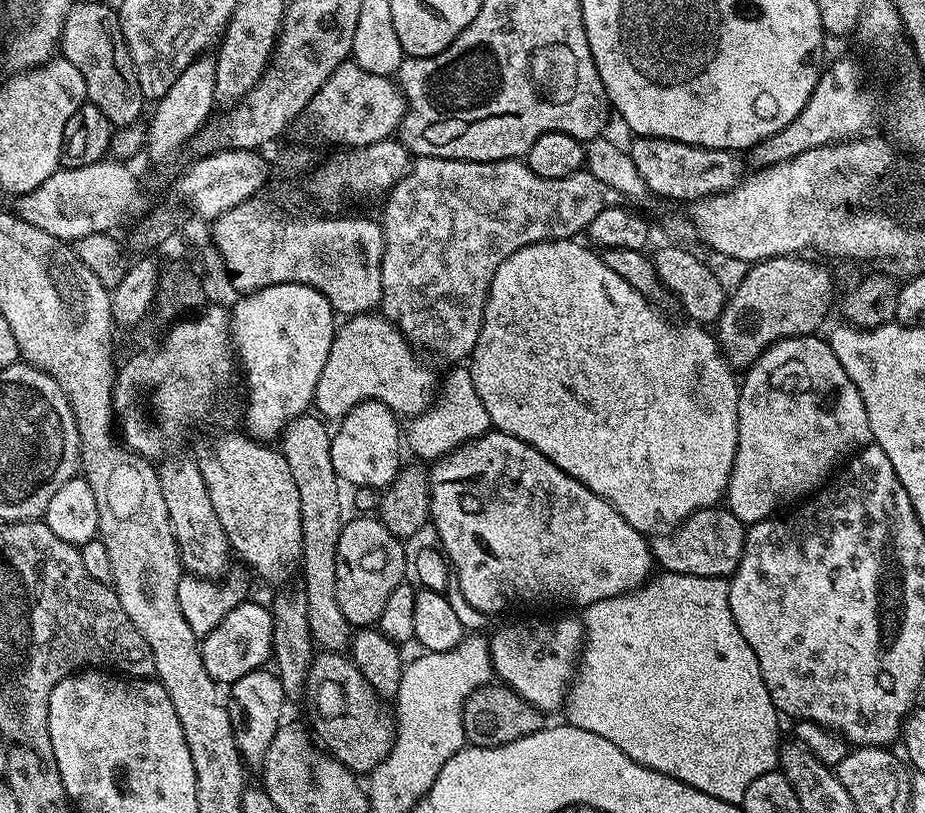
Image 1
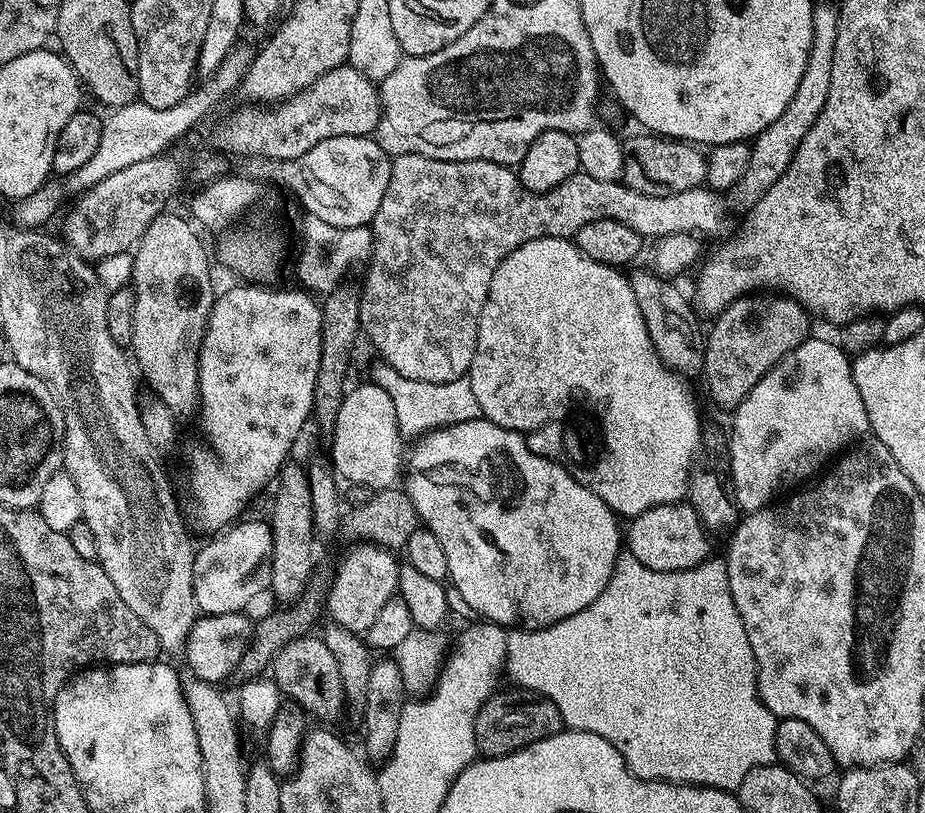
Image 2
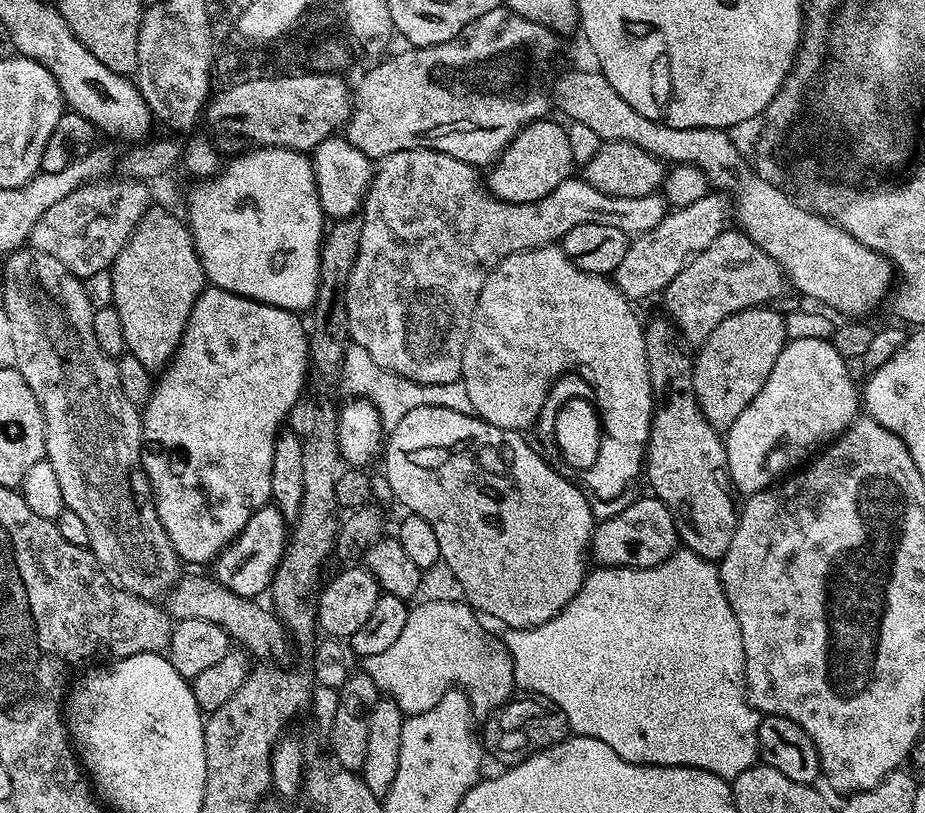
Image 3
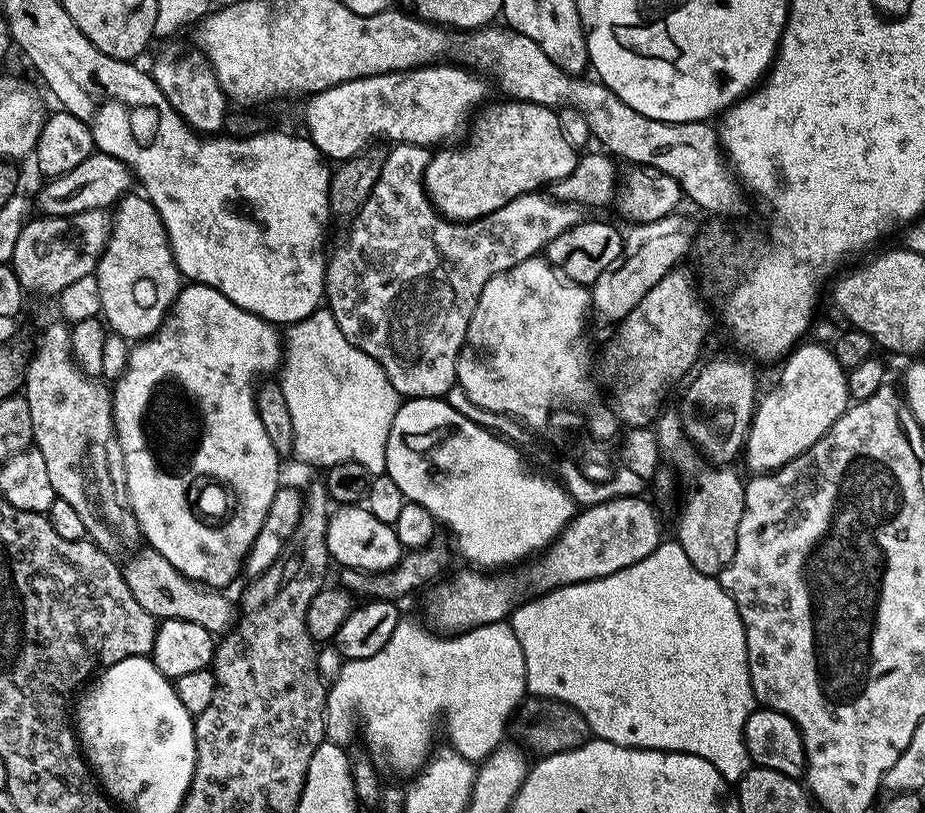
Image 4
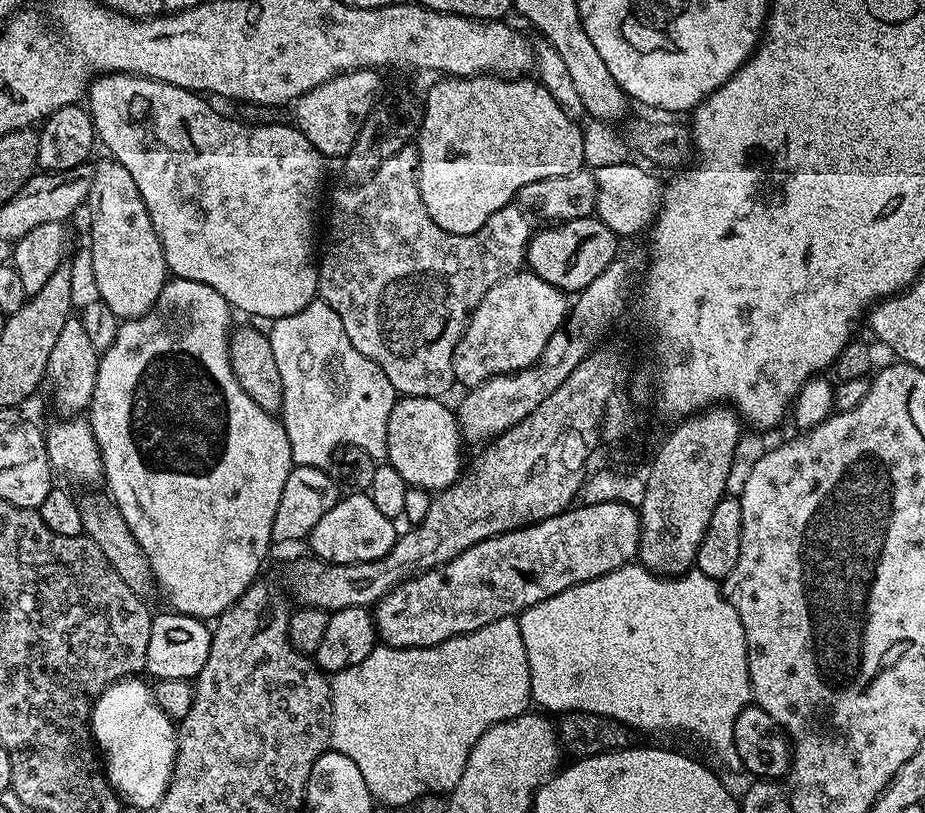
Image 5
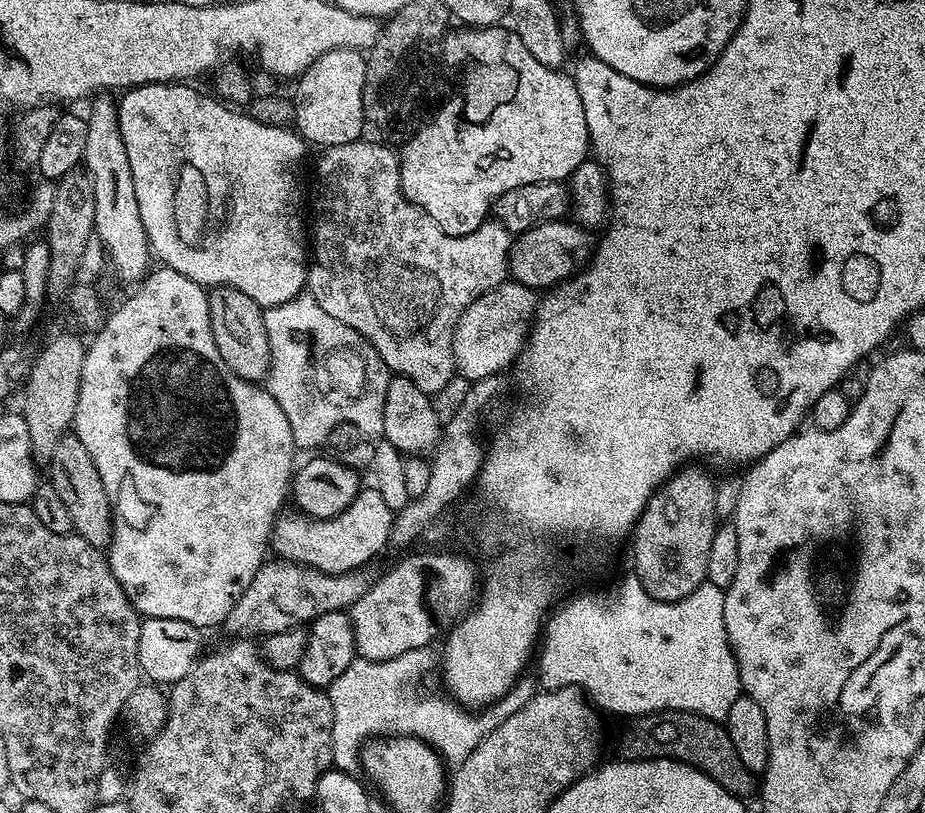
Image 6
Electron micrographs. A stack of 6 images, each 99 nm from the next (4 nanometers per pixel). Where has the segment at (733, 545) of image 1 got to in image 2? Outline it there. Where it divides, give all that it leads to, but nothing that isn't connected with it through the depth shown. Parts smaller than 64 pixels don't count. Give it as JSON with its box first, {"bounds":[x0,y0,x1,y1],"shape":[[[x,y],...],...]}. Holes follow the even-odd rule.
{"bounds":[626,502,709,572],"shape":[[[687,502],[654,506],[642,514],[631,517],[626,528],[626,548],[633,558],[650,570],[677,572],[687,568],[696,568],[701,562],[709,559],[709,533],[704,523],[698,518],[692,505]]]}

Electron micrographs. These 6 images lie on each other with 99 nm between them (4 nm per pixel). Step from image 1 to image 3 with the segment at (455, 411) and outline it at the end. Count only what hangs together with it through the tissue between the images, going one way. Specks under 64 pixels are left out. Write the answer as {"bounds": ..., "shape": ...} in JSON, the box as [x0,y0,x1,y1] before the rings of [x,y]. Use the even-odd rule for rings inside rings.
{"bounds":[338,343,474,430],"shape":[[[349,343],[344,355],[338,384],[349,392],[349,397],[368,400],[372,403],[376,407],[377,414],[380,415],[381,425],[388,430],[398,426],[398,422],[402,422],[402,418],[406,418],[410,410],[418,410],[419,407],[424,406],[441,405],[443,408],[458,410],[458,414],[467,416],[474,413],[474,406],[470,403],[470,394],[466,391],[463,380],[459,379],[445,384],[415,384],[378,366],[378,362],[374,362],[374,358],[370,358],[370,354],[362,350],[362,346],[353,343]]]}

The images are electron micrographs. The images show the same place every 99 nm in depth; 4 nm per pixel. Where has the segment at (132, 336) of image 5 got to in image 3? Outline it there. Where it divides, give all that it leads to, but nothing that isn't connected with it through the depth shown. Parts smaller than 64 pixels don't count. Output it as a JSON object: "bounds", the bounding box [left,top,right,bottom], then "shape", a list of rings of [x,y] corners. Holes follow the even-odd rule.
{"bounds":[140,287,310,565],"shape":[[[205,287],[204,293],[196,299],[196,305],[188,319],[184,336],[180,340],[180,347],[176,349],[176,354],[168,366],[159,373],[152,390],[152,397],[149,398],[147,404],[143,405],[144,449],[140,452],[140,462],[144,473],[148,476],[149,484],[152,485],[152,499],[156,501],[158,518],[162,522],[174,550],[185,565],[211,565],[216,557],[223,552],[225,546],[243,530],[246,522],[250,522],[254,513],[272,499],[270,466],[274,462],[274,442],[282,428],[280,423],[287,418],[288,411],[299,402],[300,395],[304,392],[304,379],[308,376],[308,370],[310,372],[308,350],[310,332],[305,321],[303,324],[300,320],[303,319],[290,310],[263,304],[221,288]]]}

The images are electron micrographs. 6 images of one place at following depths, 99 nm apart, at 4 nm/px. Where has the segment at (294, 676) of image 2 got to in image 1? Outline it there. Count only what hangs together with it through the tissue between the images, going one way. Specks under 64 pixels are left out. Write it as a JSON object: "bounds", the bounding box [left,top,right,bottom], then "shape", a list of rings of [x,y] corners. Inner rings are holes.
{"bounds":[302,650,396,774],"shape":[[[320,650],[313,655],[302,700],[308,703],[308,720],[315,739],[324,743],[331,757],[349,771],[369,774],[390,754],[396,734],[393,713],[343,651]]]}

